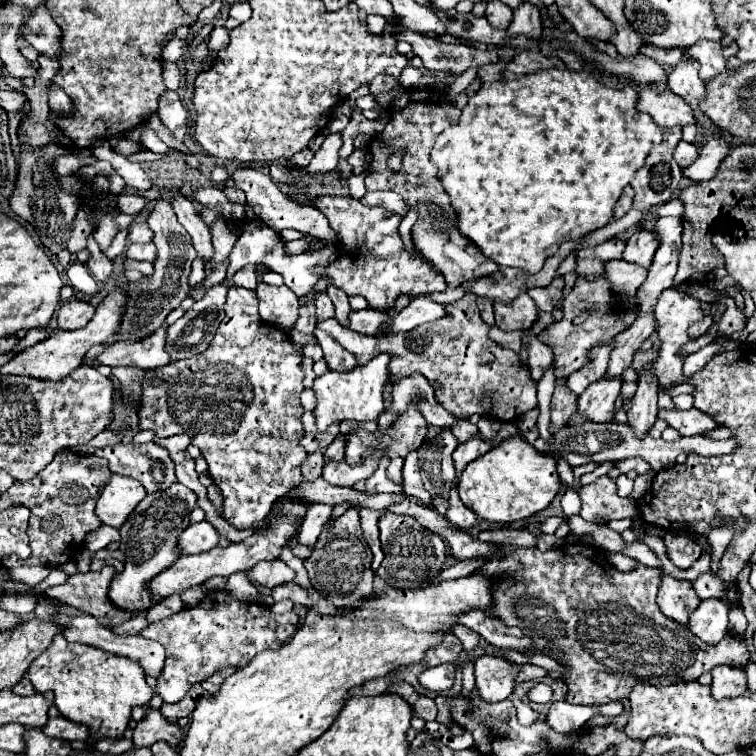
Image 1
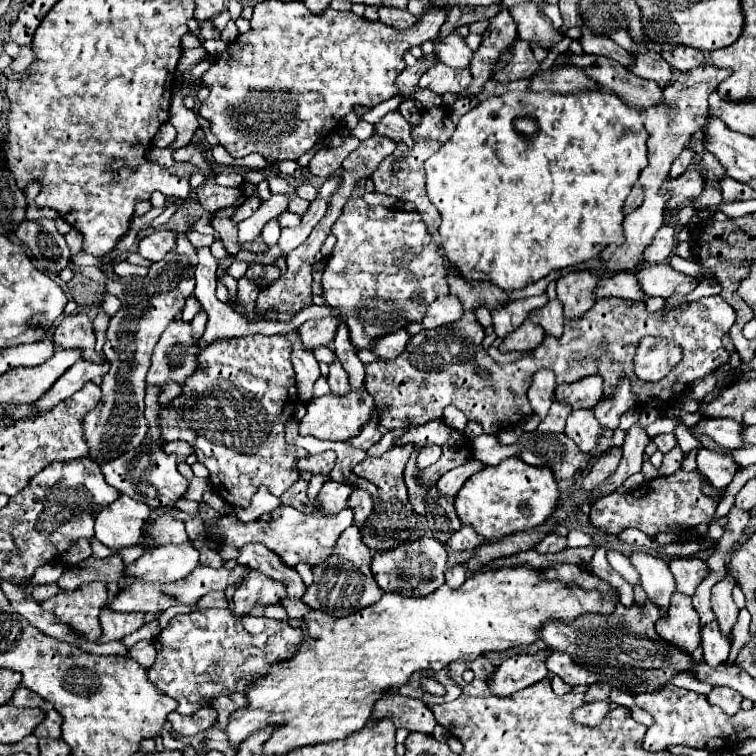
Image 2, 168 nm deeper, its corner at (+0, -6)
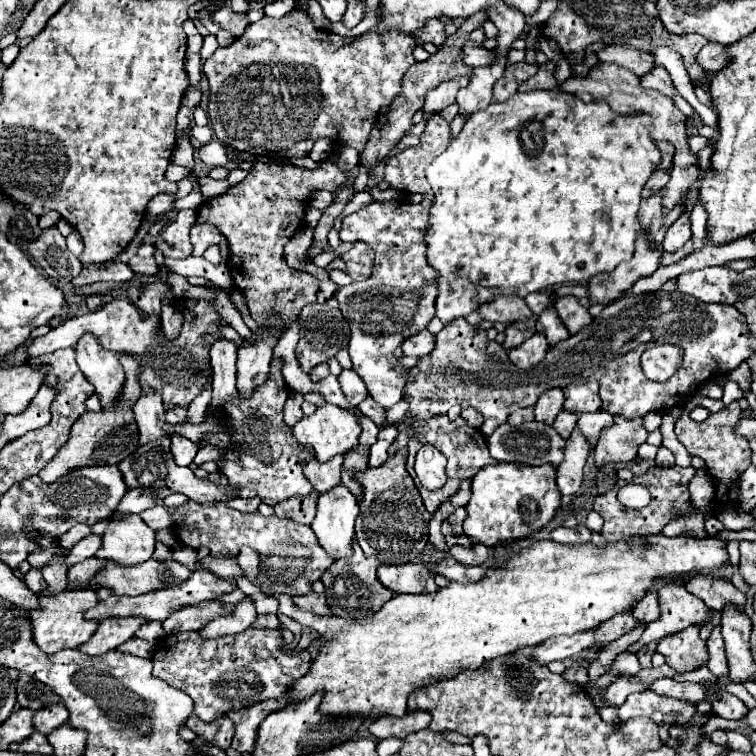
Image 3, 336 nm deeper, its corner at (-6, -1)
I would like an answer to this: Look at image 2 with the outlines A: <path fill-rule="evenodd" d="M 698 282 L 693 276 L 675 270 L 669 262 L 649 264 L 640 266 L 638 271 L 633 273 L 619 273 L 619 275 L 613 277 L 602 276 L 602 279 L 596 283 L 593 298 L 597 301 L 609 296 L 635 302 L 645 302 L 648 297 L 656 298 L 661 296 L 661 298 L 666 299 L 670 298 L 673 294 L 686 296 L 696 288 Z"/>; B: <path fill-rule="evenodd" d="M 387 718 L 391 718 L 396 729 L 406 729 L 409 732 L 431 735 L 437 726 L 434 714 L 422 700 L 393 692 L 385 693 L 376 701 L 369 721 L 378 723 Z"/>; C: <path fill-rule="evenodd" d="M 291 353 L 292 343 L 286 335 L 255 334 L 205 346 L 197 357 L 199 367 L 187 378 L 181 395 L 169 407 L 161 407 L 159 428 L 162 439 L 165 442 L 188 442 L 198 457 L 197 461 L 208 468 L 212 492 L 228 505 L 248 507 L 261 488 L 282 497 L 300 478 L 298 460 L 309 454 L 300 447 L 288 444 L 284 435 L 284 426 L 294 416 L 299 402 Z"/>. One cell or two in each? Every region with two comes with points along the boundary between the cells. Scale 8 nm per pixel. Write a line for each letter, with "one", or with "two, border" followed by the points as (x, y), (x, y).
A: two, border (635, 272), (638, 285), (648, 296)
B: one
C: one

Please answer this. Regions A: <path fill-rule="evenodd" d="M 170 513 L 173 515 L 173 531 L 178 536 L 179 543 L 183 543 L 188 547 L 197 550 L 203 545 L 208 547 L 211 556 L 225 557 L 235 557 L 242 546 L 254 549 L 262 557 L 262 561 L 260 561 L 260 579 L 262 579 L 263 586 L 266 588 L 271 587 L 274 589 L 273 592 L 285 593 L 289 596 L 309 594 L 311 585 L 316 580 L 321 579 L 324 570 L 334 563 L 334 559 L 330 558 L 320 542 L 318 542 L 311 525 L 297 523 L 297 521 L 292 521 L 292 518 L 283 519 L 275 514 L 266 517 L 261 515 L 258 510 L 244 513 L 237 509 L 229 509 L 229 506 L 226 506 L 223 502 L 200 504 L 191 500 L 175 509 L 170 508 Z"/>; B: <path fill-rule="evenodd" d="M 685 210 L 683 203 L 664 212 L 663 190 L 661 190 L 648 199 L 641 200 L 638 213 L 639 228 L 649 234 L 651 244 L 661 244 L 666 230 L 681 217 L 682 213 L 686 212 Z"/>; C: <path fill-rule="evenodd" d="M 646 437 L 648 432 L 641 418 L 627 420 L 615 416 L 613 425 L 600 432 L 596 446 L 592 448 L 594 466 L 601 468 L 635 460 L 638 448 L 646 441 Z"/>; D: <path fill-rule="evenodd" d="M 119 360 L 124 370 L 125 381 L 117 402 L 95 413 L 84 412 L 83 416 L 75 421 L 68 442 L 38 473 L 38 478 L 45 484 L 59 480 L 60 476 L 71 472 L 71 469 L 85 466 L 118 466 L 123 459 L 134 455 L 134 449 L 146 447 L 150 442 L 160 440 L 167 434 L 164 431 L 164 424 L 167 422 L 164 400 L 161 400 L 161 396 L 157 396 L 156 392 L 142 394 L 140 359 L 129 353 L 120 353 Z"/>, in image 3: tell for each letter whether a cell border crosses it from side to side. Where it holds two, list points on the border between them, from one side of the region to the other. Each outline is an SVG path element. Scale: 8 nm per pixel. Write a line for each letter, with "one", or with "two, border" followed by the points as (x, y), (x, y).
A: one
B: one
C: one
D: two, border (141, 393), (140, 398), (133, 405), (132, 409), (137, 428), (138, 445), (140, 447)

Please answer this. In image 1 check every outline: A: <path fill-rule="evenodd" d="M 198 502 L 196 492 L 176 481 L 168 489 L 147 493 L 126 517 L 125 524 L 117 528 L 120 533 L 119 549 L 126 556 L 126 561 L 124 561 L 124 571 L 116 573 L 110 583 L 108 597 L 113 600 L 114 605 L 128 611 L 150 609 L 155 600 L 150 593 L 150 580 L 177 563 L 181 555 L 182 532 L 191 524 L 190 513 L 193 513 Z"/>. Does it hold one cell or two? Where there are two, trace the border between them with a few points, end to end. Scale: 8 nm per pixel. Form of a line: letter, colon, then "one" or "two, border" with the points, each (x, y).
A: one

